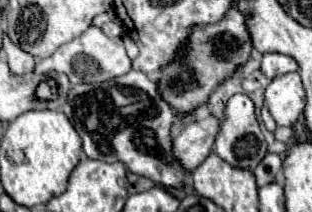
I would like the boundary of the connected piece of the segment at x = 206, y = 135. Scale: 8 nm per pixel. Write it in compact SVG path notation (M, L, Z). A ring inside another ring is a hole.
M209 114L203 120L193 120L187 124L179 136L173 140L173 154L187 170L195 170L213 150L221 120Z

